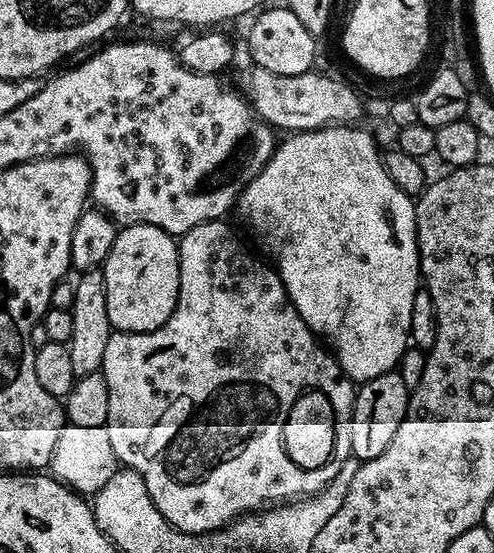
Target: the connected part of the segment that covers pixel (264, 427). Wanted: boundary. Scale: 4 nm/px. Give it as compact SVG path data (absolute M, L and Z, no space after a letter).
M222 219L205 221L196 227L192 227L192 231L181 234L180 240L178 241L178 302L172 311L172 315L159 329L154 329L150 333L111 332L110 338L108 339L108 348L104 351L104 363L100 370L102 378L108 383L108 419L106 420L105 427L108 431L108 439L112 442L112 451L118 456L119 462L125 468L135 469L141 475L144 483L148 487L148 495L152 499L152 503L156 503L160 515L164 515L166 522L173 525L177 532L189 533L191 535L213 533L215 529L225 529L227 525L237 521L239 517L246 516L247 513L261 511L279 503L296 501L303 497L308 497L312 493L319 493L328 483L332 483L332 479L336 479L340 467L344 467L346 460L352 456L350 448L352 447L352 415L354 414L354 399L356 396L355 382L351 381L343 373L342 368L338 366L338 358L310 330L308 323L304 323L304 319L300 319L300 311L296 311L296 307L290 302L290 296L286 293L284 283L278 278L277 269L267 264L261 256L259 256L260 258L253 257L246 250L245 243L225 225L226 223Z

